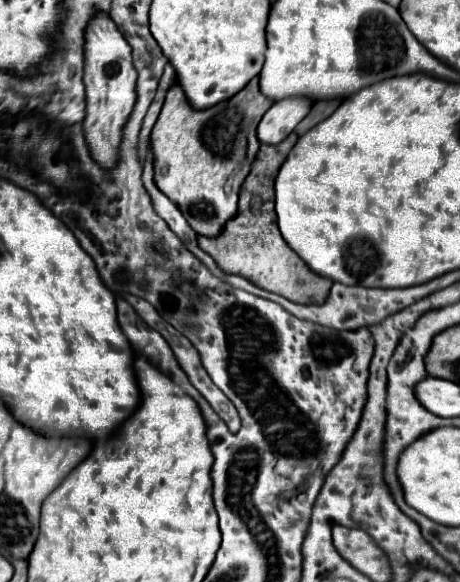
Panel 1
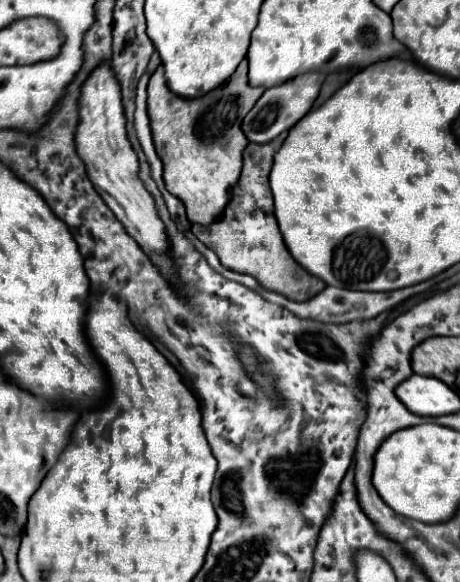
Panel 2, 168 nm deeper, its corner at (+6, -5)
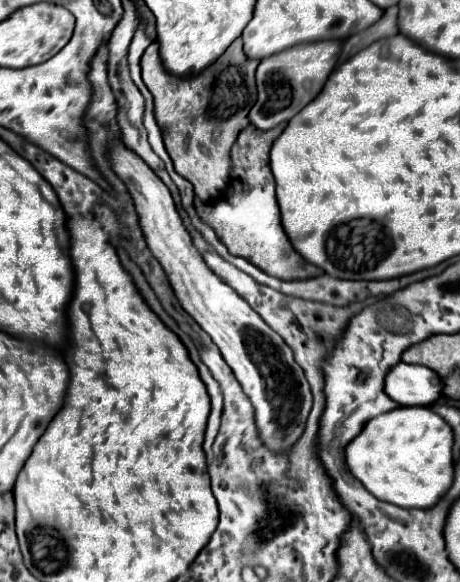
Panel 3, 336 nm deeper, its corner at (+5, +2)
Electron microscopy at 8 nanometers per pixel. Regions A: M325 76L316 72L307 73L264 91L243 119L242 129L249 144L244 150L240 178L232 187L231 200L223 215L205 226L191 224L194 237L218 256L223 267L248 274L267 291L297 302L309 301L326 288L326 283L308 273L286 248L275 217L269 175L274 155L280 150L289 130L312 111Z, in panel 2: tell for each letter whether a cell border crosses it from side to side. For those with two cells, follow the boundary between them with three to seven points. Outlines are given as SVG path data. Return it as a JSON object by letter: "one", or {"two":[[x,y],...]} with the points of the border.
{"A":{"two":[[287,133],[283,131],[269,142],[249,142]]}}

